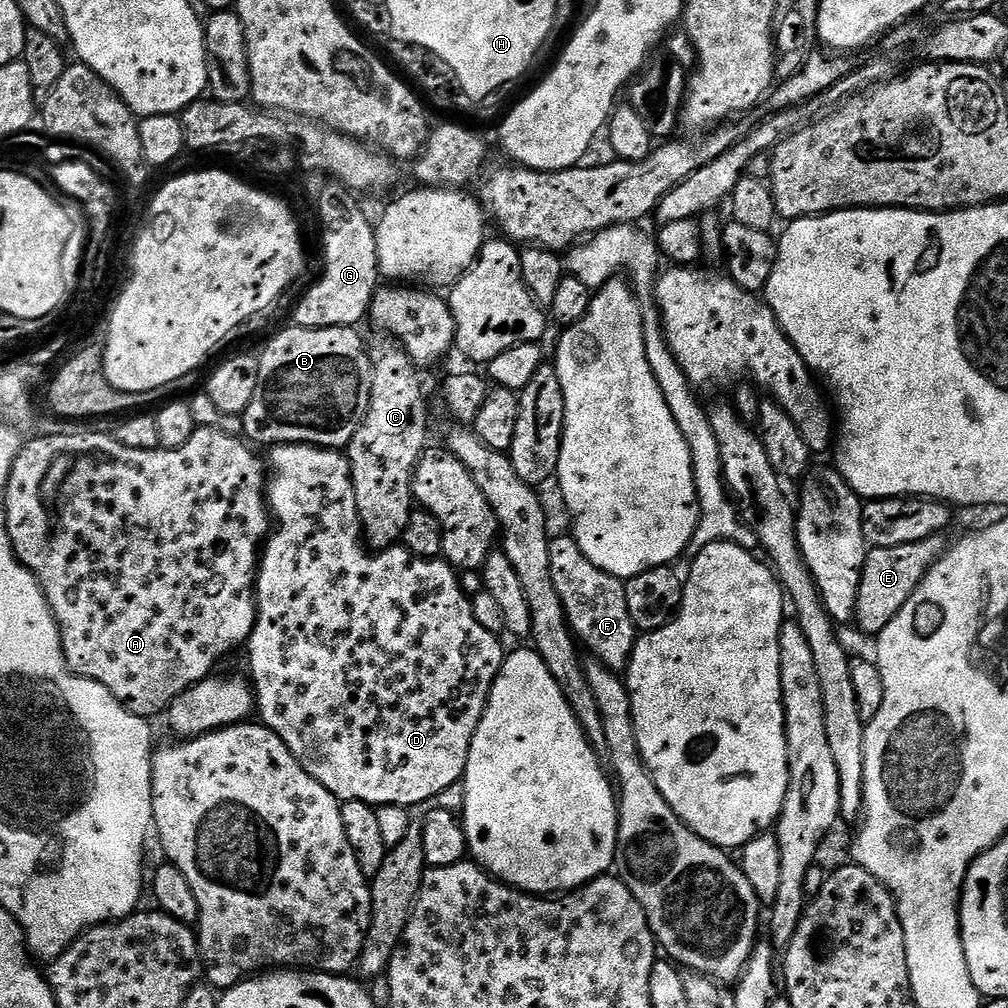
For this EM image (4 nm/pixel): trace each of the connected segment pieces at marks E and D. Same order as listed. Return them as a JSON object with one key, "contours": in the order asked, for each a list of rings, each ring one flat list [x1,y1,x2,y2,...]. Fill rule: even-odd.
{"contours":[[[939,535,902,546,869,547,864,558,864,568,860,572,854,624,857,624,866,635,872,636,871,638,879,637,880,632,886,630,886,626,890,626,898,610,906,606,910,594,914,594,914,590,932,565,944,555,946,551,944,539,943,535]],[[278,444,269,452,272,453,266,456,266,468,270,473,270,479,266,484,266,503,271,519,274,521,274,527,269,531,262,545,262,555,258,560,256,586,254,589,254,595,256,597,256,625,252,633,249,634,246,645,246,651,248,651,248,668,252,671,250,684,254,689,255,711,258,713,258,716,260,712,261,717,259,716,259,719,262,721,264,727,270,729,274,734,278,734,278,738,282,738,282,742,290,750,290,754,294,754,294,758,297,762,299,762,319,784,326,786,326,790,330,790,330,794,334,794,337,800,341,802,345,800,357,800,358,802,366,802,373,806,389,804,390,806,402,806,409,810,415,809,415,804,424,804,427,800,428,803,435,801,436,796,442,794,442,790,446,790,446,786,454,786,455,784,461,783,464,779,466,762,470,754,470,742,478,730,478,722,482,718,484,707,488,705,488,695,494,686,496,676,500,672,500,668,504,665,506,648,500,645,499,639,501,637,497,635,497,633,486,630,486,626,482,626,478,623,478,620,474,618,469,593,464,593,464,588,460,585,459,578,456,577,459,576,457,569,453,568,447,560,443,558,414,556,403,546,393,546,373,552,365,547,362,543,362,529,360,527,360,519,357,516,357,506,354,502,354,486,352,485,350,466,348,465,347,455,345,455,343,451,330,448,318,448,315,444]]]}

